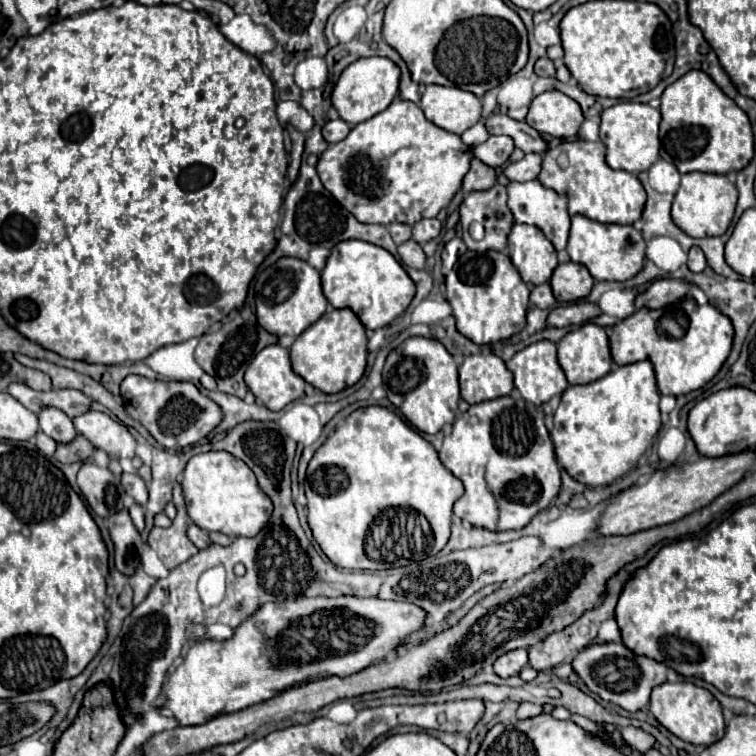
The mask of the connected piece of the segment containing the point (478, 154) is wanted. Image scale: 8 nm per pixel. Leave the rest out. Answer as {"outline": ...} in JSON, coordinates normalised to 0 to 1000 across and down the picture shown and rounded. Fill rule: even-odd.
{"outline":[[[660,179],[660,181],[647,181],[642,189],[626,194],[626,208],[634,210],[636,216],[642,216],[649,224],[657,224],[663,218],[668,218],[679,202],[679,184],[671,179]]]}

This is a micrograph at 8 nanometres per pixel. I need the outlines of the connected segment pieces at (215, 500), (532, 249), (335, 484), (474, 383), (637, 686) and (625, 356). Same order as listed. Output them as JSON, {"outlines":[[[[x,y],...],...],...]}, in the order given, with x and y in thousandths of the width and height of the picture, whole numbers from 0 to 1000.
{"outlines":[[[[300,597],[258,602],[245,618],[239,642],[253,689],[271,702],[292,702],[306,713],[337,710],[348,697],[353,697],[361,679],[361,663],[345,649],[337,626]]],[[[681,298],[673,308],[673,340],[697,377],[716,377],[729,369],[737,353],[737,332],[729,319],[705,298]]],[[[491,536],[467,544],[456,562],[422,591],[403,634],[406,687],[425,729],[456,753],[517,753],[578,734],[594,716],[599,665],[612,655],[612,639],[586,618],[575,591],[520,544]]],[[[652,467],[618,472],[607,485],[607,507],[610,525],[620,536],[673,522],[679,515],[676,491],[668,485],[668,478]]],[[[824,851],[776,853],[758,869],[755,880],[758,880],[758,888],[766,893],[766,898],[776,906],[776,911],[784,919],[792,919],[806,930],[813,930],[832,943],[851,938],[858,930],[861,911],[882,901],[882,882],[877,877],[853,866],[840,866]]],[[[919,396],[885,406],[885,411],[861,411],[851,406],[811,430],[806,443],[808,472],[816,483],[832,483],[853,475],[861,478],[872,520],[893,525],[914,520],[943,501],[967,464],[967,451],[967,425],[943,403],[922,403]]]]}

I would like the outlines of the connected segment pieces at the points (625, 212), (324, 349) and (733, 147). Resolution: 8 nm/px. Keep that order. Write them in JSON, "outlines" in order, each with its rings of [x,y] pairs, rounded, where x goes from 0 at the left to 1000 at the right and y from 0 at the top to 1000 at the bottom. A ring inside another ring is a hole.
{"outlines":[[[[747,187],[726,197],[718,208],[718,224],[710,237],[718,247],[750,261],[753,284],[771,284],[792,295],[840,295],[848,287],[851,269],[856,263],[843,231],[813,226],[800,216],[800,194],[795,187]],[[739,205],[750,205],[750,221],[739,218]]],[[[435,409],[419,427],[403,435],[385,456],[388,491],[427,520],[448,520],[467,512],[483,493],[485,443],[475,419],[464,409]]],[[[911,94],[903,102],[898,102],[893,110],[888,110],[877,126],[874,126],[874,208],[896,221],[901,231],[914,226],[933,226],[933,229],[948,229],[962,231],[964,226],[980,226],[991,218],[996,210],[996,173],[991,155],[983,144],[972,139],[970,131],[964,131],[935,97],[930,94]]]]}

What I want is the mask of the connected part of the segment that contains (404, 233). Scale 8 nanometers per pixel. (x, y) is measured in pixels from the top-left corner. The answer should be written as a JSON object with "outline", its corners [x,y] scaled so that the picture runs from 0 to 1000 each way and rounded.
{"outline":[[[520,295],[520,298],[515,298],[512,303],[515,303],[515,308],[517,308],[517,313],[520,313],[520,319],[522,319],[525,324],[530,324],[530,321],[536,321],[536,319],[544,316],[544,298]]]}

